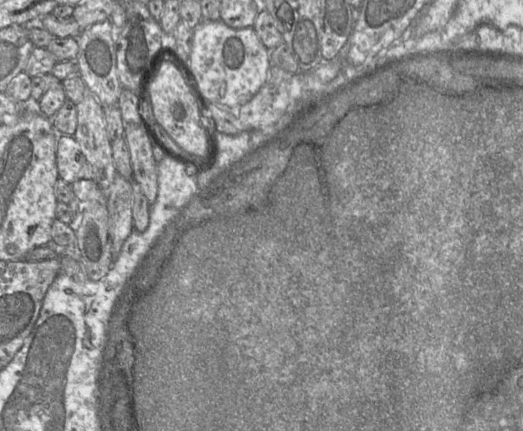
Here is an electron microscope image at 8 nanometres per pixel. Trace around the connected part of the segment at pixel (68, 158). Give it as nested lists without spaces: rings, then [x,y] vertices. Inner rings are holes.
[[[62,135],[57,140],[56,165],[59,178],[72,184],[77,180],[77,174],[87,160],[80,146],[72,136]]]

